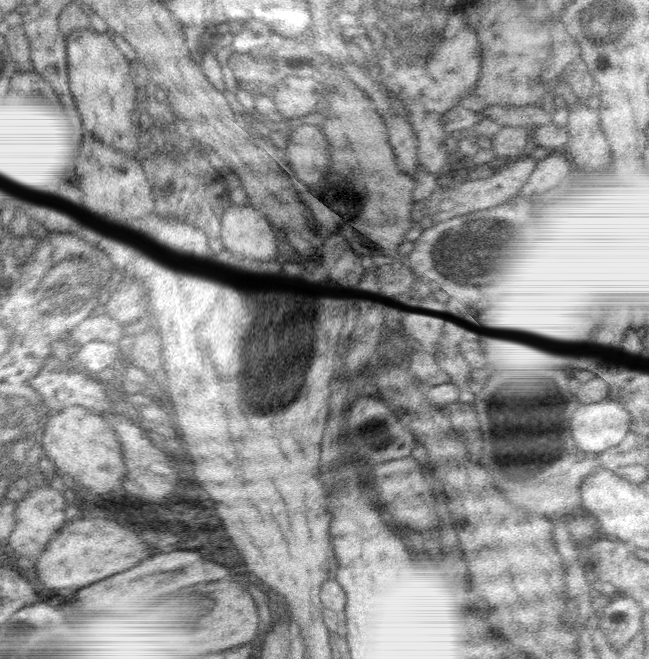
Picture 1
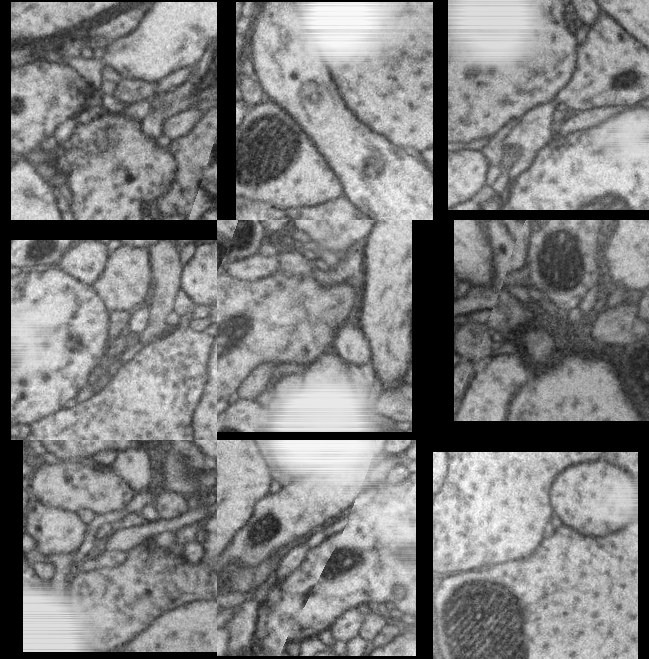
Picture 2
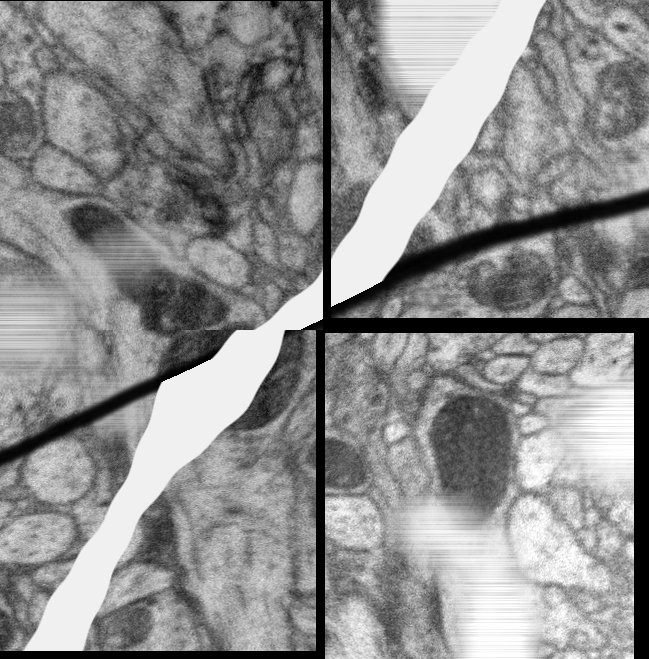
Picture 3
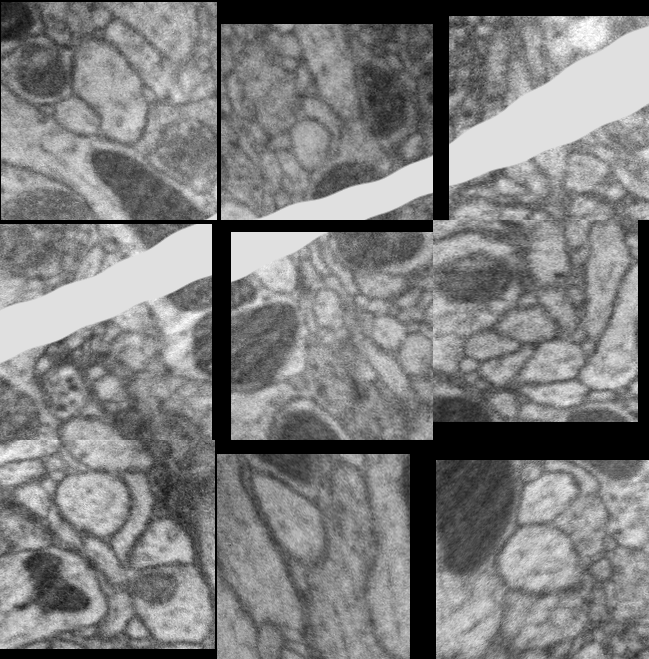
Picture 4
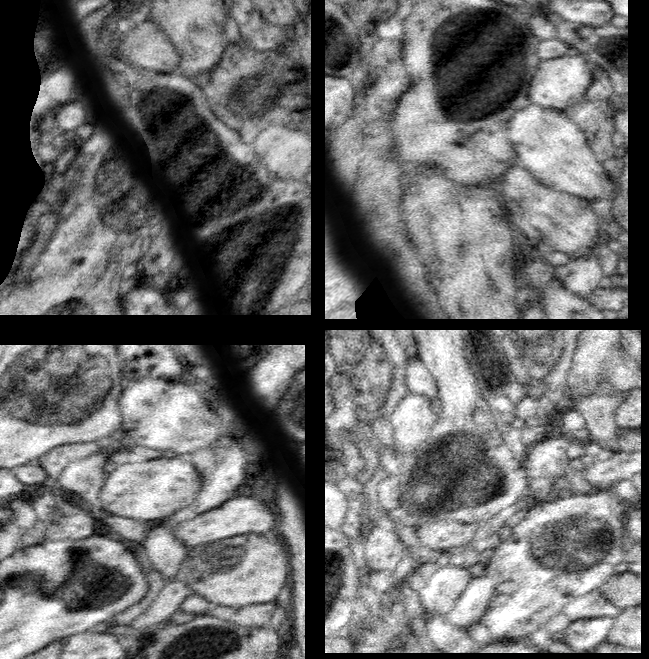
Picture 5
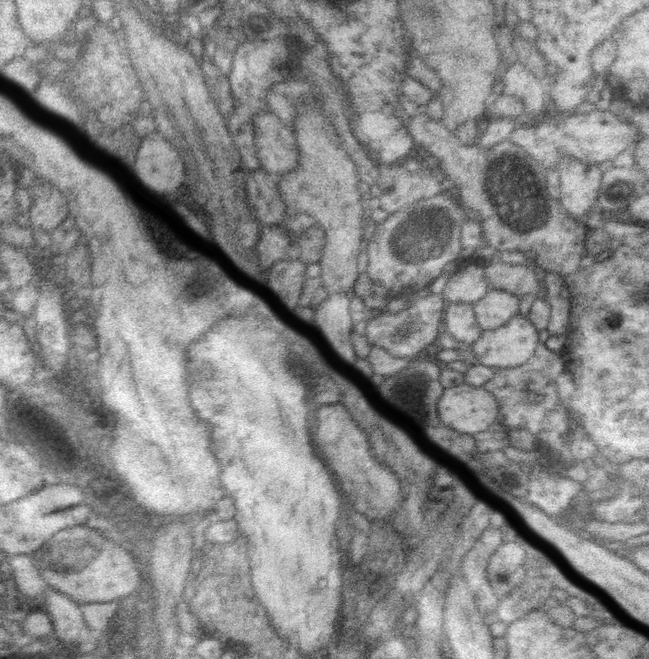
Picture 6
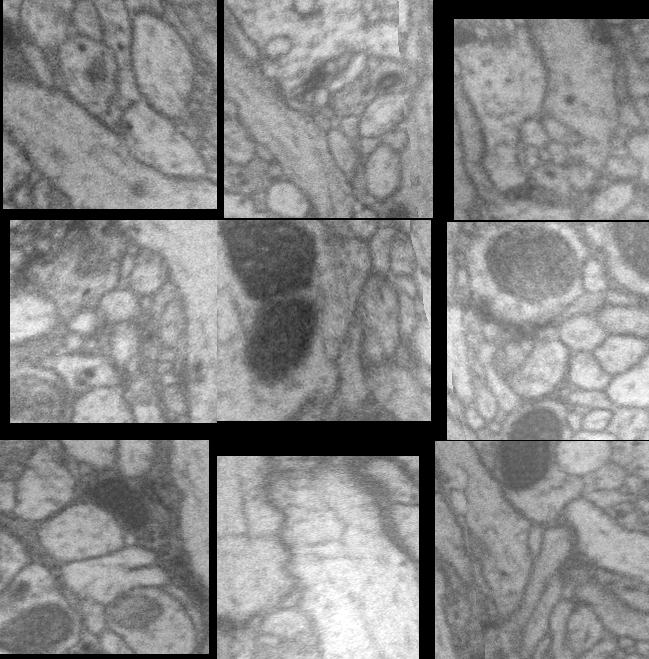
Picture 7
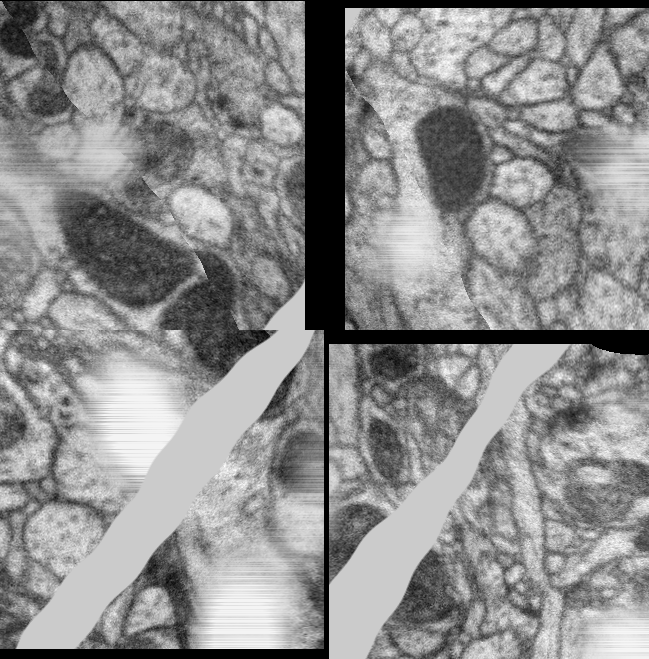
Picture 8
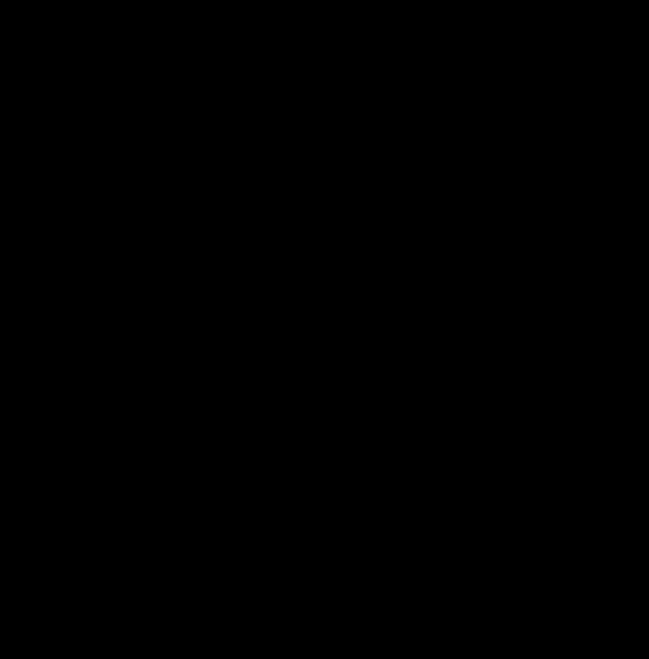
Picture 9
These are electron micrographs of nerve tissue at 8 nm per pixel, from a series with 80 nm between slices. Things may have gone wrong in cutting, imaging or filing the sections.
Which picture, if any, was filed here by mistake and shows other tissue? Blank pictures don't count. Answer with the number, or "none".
2

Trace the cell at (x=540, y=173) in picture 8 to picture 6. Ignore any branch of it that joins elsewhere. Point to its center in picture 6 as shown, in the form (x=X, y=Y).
(x=472, y=411)

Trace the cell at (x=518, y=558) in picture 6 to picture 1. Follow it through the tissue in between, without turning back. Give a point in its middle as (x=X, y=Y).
(x=621, y=622)

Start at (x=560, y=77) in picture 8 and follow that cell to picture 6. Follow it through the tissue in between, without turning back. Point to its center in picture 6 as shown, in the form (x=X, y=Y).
(x=495, y=309)

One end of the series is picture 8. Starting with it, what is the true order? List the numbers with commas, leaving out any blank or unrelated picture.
8, 4, 5, 3, 1, 7, 6

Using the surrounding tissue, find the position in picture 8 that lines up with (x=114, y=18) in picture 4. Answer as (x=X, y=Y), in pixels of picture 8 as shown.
(x=108, y=15)

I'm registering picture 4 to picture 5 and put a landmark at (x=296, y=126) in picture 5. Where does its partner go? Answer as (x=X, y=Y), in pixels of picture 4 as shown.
(x=242, y=196)

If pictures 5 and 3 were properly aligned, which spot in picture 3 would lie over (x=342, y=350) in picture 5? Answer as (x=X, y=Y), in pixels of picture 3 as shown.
(x=254, y=120)

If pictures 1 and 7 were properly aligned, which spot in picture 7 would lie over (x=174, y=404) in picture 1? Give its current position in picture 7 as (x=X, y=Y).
(x=190, y=376)

